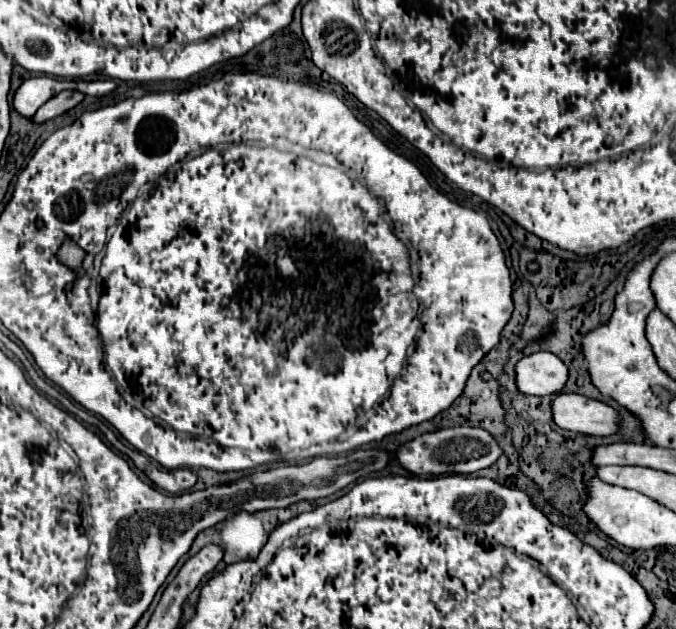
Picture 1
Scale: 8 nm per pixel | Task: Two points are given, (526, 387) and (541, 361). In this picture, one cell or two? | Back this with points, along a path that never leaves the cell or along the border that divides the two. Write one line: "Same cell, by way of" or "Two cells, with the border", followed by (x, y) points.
Same cell, by way of (539, 377)

